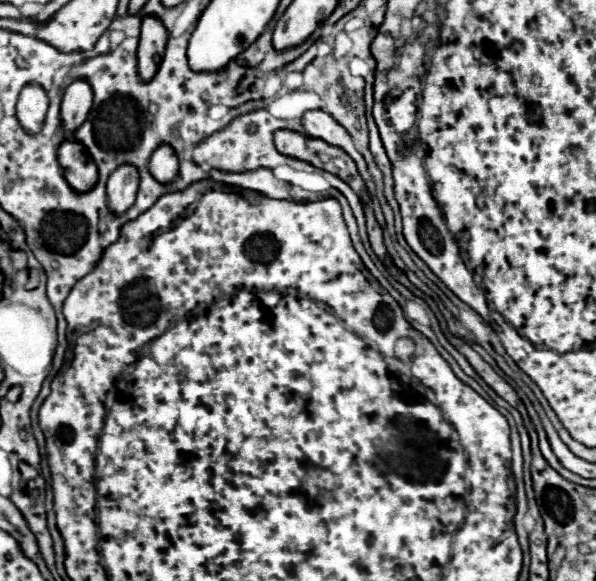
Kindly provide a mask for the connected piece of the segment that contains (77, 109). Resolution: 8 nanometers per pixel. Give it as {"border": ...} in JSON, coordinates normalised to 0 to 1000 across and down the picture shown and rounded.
{"border":[[[124,138],[104,165],[104,227],[107,238],[117,238],[117,231],[144,207],[148,193],[154,186],[154,148],[144,138]]]}

